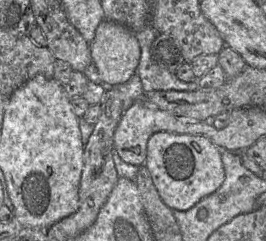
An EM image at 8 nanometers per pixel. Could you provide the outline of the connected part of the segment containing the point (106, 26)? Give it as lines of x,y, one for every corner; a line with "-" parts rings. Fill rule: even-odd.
103,20
89,48
102,84
124,84
136,73
140,44
136,34
126,26

